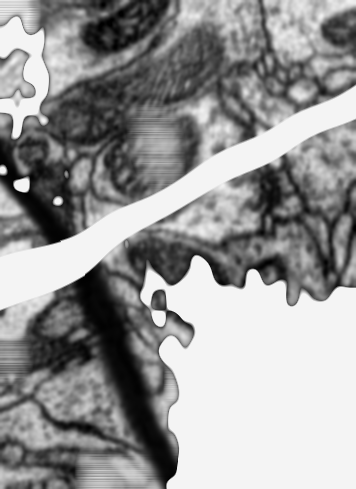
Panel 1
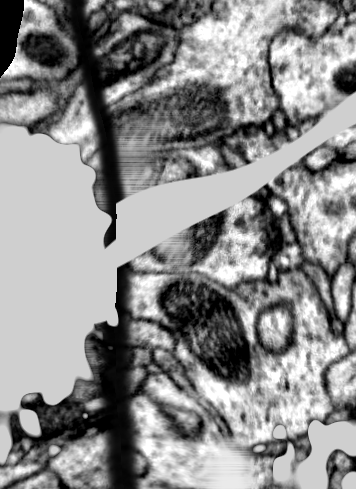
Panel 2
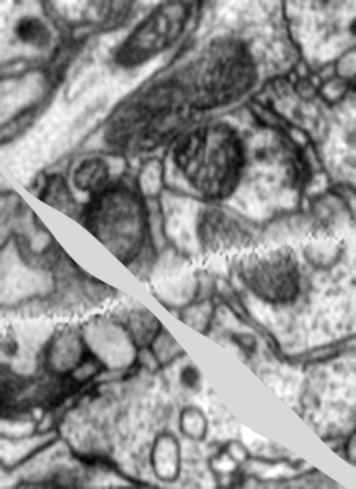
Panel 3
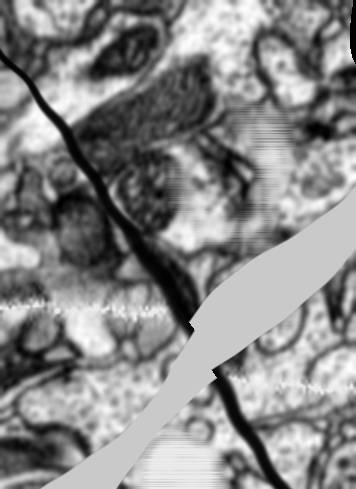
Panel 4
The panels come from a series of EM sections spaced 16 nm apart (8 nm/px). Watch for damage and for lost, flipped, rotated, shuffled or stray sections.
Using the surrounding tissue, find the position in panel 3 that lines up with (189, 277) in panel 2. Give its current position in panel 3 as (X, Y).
(221, 211)

